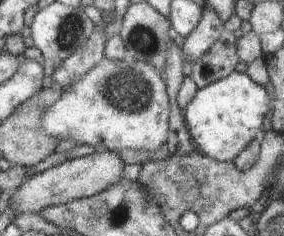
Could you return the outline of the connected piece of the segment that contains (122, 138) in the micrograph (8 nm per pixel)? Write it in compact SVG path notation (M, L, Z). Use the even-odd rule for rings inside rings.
M104 56L104 58L87 74L84 74L79 81L74 83L66 91L62 92L63 94L48 109L44 110L44 113L40 118L40 127L42 128L42 131L53 138L56 138L56 142L60 142L61 140L71 140L77 142L77 145L87 144L89 146L95 146L95 148L105 146L107 151L114 153L117 153L120 150L125 150L125 148L158 151L163 145L166 146L167 135L169 132L170 104L165 88L165 76L160 73L159 69L153 68L151 65L144 62L133 61L131 58L125 58L125 60L121 62L115 62Z

